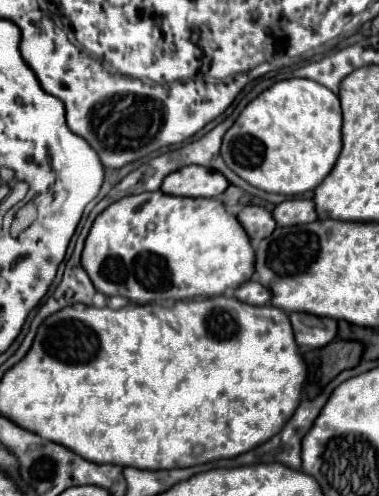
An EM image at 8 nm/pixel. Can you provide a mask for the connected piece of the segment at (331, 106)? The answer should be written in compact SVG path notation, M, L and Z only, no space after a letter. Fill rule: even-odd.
M286 79L260 93L226 131L222 157L250 185L280 195L302 195L316 189L332 171L342 151L340 99L310 79Z

